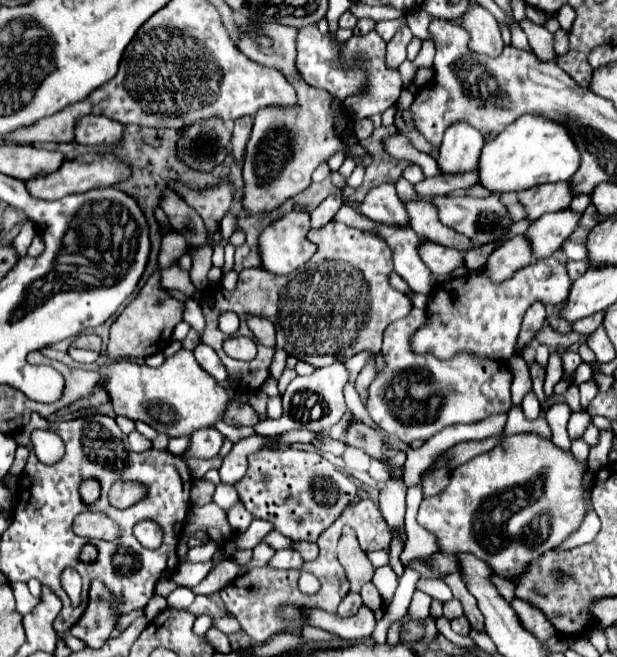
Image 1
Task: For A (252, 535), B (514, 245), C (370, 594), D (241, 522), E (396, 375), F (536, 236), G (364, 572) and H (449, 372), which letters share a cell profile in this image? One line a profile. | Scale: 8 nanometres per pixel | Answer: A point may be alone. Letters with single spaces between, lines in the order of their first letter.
A
B
C
D
E H
F
G

